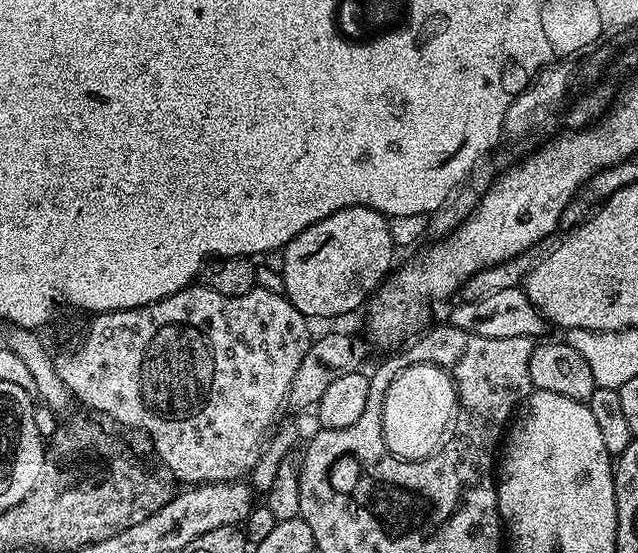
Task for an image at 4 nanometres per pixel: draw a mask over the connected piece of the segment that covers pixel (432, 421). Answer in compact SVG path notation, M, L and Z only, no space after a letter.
M414 362L401 368L390 388L386 388L382 408L384 443L388 451L406 462L421 462L437 453L458 414L456 393L458 387L451 373L441 366Z

